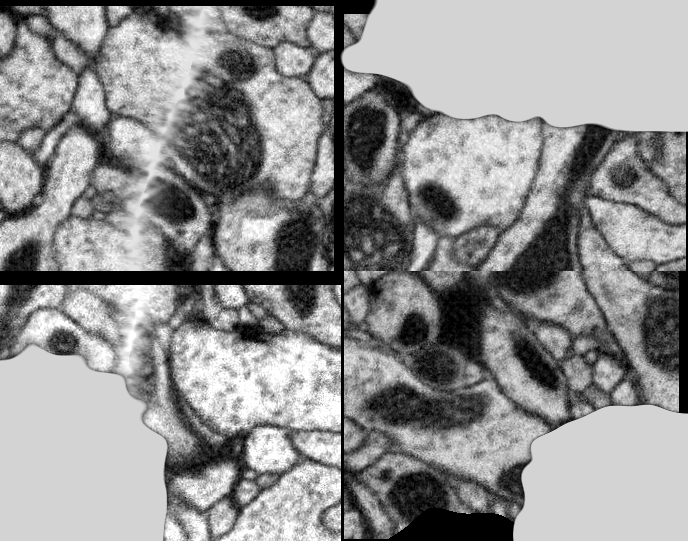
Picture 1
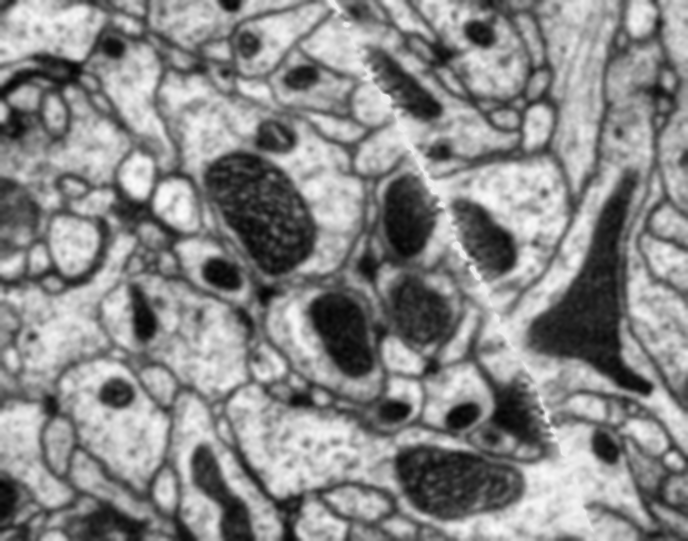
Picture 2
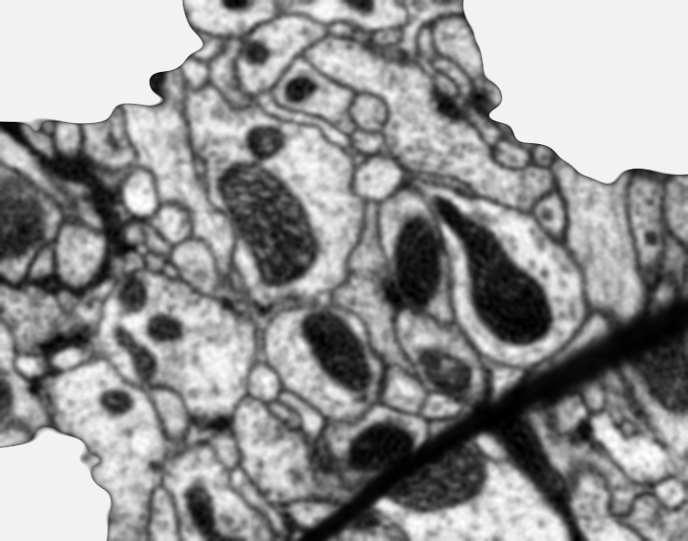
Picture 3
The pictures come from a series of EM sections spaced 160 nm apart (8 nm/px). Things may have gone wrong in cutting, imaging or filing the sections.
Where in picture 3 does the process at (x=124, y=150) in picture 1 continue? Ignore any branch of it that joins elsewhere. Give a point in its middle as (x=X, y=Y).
(x=172, y=221)

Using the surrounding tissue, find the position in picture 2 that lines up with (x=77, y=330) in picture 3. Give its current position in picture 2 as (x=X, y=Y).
(x=74, y=332)

